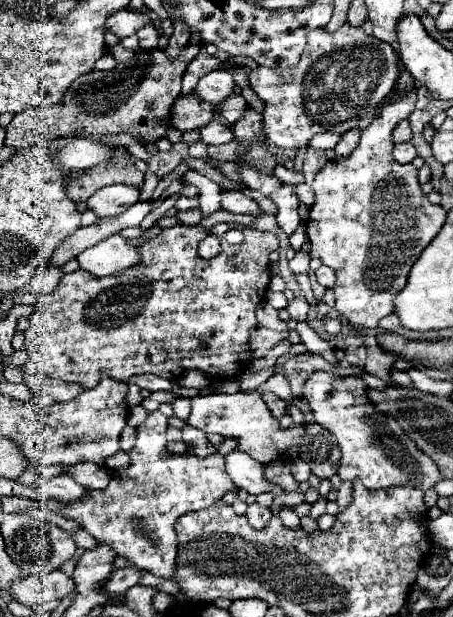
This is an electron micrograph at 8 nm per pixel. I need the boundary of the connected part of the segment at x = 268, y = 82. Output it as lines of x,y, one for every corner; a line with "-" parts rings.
348,21
334,33
326,31
326,27
318,27
308,33
308,43
298,65
286,69
250,69
252,91
264,101
262,135
258,137
258,141
274,143
276,147
284,149
300,149
308,147
308,141
314,135
344,133
348,129
354,129
358,127
360,119
364,119
386,95
394,91
400,73
402,61
394,47
390,43
378,41
372,35
366,35
362,27
354,27

